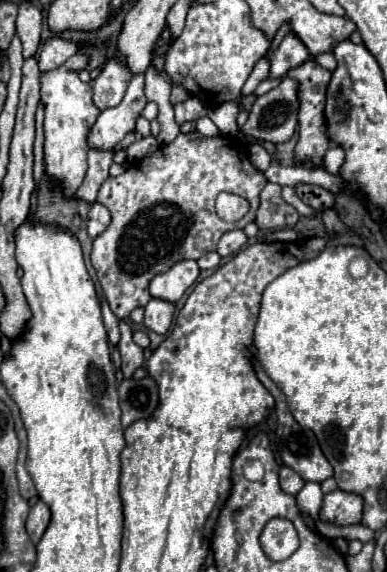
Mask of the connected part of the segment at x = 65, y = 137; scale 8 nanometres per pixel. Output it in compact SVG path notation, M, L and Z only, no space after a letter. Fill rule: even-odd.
M76 53L62 67L46 71L40 75L40 101L44 105L44 161L46 169L54 177L66 177L70 189L78 189L86 175L86 151L88 151L88 133L102 113L90 93L90 85L82 83L78 73L88 67L88 55Z

